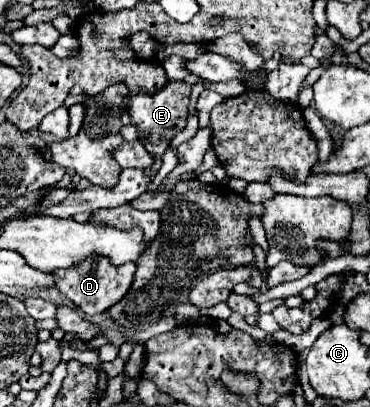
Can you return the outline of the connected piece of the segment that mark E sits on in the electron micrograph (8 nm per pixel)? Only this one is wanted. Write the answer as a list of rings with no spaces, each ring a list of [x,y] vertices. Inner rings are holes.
[[[169,82],[161,92],[157,94],[137,94],[131,98],[131,106],[129,106],[129,118],[131,122],[139,128],[137,130],[137,138],[143,142],[145,150],[155,158],[161,160],[169,142],[173,140],[173,136],[185,128],[187,124],[187,108],[189,108],[189,94],[191,94],[191,86],[181,84],[181,82]]]

